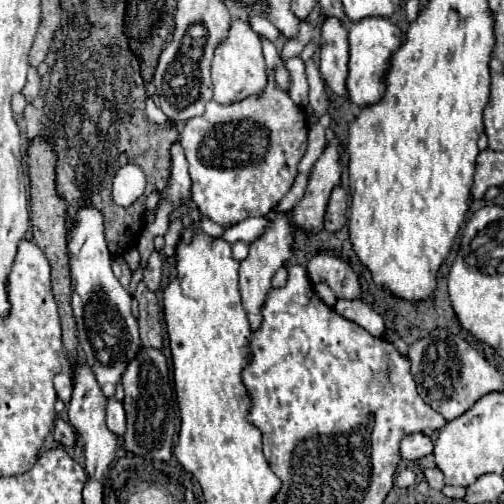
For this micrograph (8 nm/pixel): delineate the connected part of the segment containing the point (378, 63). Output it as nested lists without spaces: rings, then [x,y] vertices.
[[[363,18],[349,26],[349,76],[347,90],[349,100],[357,106],[369,106],[379,102],[385,86],[383,74],[387,72],[391,54],[401,46],[401,30],[389,18]]]

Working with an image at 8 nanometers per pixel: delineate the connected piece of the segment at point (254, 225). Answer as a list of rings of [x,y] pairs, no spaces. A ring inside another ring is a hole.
[[[245,218],[243,222],[231,226],[229,230],[225,230],[225,234],[221,236],[223,240],[227,240],[229,244],[235,244],[239,240],[243,242],[253,242],[267,226],[267,218]]]

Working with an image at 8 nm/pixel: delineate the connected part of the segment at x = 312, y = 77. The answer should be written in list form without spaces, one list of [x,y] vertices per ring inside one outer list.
[[[313,60],[305,64],[307,82],[309,82],[309,106],[317,116],[321,116],[327,110],[327,94],[325,94],[325,82],[319,74],[319,68]]]

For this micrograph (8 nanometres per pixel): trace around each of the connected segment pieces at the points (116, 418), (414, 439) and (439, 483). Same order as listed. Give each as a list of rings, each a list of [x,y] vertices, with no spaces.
[[[115,398],[107,400],[107,428],[119,438],[119,446],[123,446],[123,434],[125,434],[125,410],[123,404]]]
[[[421,432],[409,434],[401,440],[401,456],[405,460],[419,460],[433,454],[433,440]]]
[[[427,468],[427,470],[425,470],[425,480],[429,482],[431,488],[437,488],[437,490],[441,490],[441,488],[445,486],[445,482],[443,482],[443,472],[441,472],[439,468]]]

